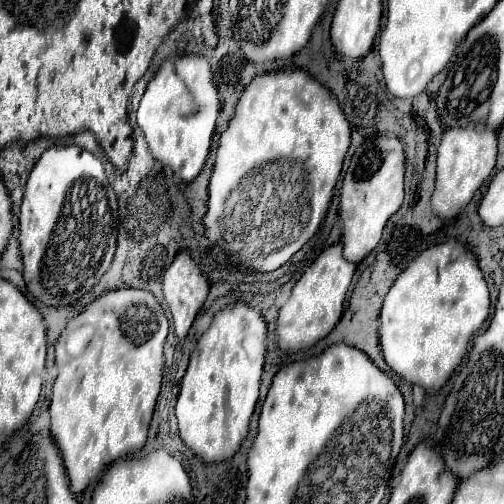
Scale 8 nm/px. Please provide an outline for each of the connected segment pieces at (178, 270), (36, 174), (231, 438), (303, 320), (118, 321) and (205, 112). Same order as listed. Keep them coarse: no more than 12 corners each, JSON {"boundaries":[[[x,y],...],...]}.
{"boundaries":[[[189,251],[163,277],[177,337],[205,303],[209,281]],[[83,147],[29,173],[29,293],[73,305],[109,269],[117,197]],[[235,303],[199,337],[175,415],[231,459],[259,399],[267,321]],[[343,243],[327,247],[279,309],[285,351],[337,325],[355,273]],[[113,289],[55,345],[51,433],[81,493],[145,445],[169,321]],[[209,57],[161,63],[137,109],[151,155],[183,181],[219,115]]]}

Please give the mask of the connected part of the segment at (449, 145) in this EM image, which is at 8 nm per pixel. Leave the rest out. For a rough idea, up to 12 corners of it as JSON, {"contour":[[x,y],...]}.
{"contour":[[447,129],[431,199],[455,217],[495,167],[497,133]]}

